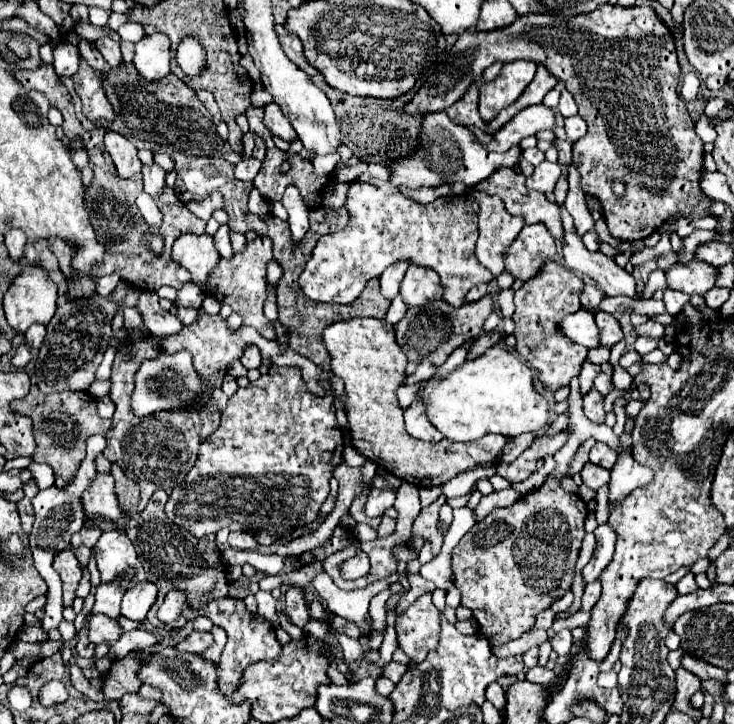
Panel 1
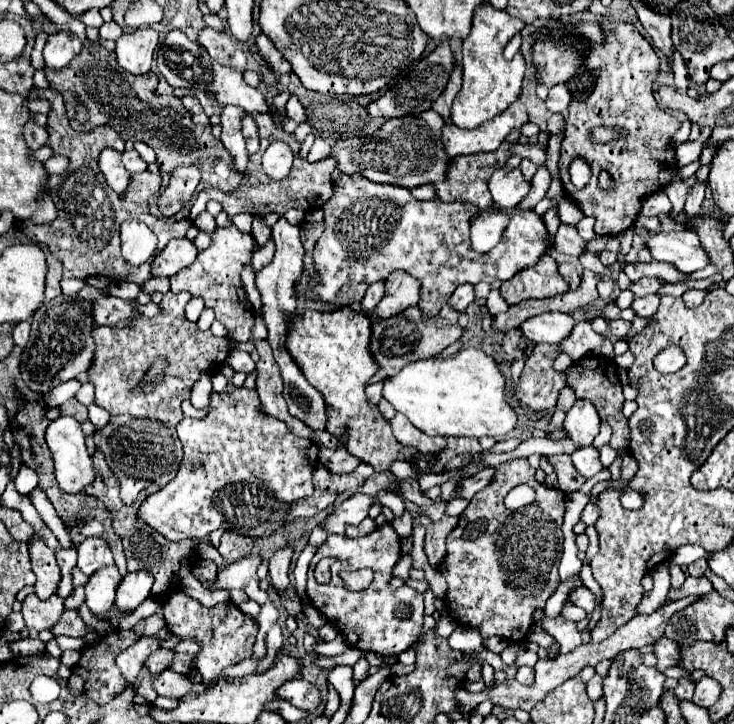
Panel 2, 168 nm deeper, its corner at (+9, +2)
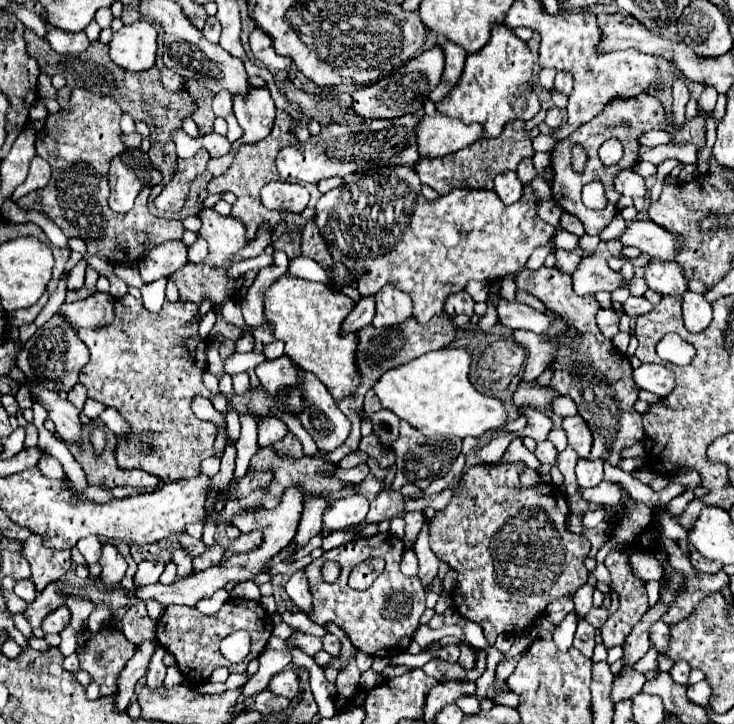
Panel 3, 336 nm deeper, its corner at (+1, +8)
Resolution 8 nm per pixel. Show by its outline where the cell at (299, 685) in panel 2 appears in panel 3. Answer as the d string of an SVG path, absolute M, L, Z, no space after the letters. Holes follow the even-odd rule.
M290 665L286 667L282 673L278 673L276 677L272 677L272 681L268 683L268 689L280 697L286 699L294 699L300 693L300 679L296 673L296 667Z

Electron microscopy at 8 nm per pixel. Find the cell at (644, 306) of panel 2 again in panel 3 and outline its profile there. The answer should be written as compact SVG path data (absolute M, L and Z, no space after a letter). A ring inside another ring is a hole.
M630 295L628 301L624 303L624 311L626 311L630 317L640 317L640 315L652 311L652 309L654 309L654 305L652 305L646 297L634 297L634 295Z

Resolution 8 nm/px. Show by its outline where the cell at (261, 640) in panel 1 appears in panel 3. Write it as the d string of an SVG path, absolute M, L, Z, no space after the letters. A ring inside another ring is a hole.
M228 599L222 609L216 613L216 615L204 615L200 613L196 607L184 607L184 605L168 605L164 615L160 617L158 621L158 627L156 627L156 639L160 641L160 645L170 651L174 657L176 657L176 663L182 671L182 675L188 679L188 681L206 681L210 677L210 673L224 665L228 667L230 673L244 673L248 663L252 659L256 659L270 635L272 635L272 617L266 613L266 609L258 603L258 601L246 601L246 599ZM238 629L244 629L250 633L252 637L252 649L250 649L250 655L242 661L242 663L230 663L222 653L220 653L220 641L224 637L228 637L230 633L238 631Z

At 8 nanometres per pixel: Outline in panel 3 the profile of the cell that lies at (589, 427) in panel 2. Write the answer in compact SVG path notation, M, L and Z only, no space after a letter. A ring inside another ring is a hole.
M580 415L566 417L562 423L562 429L566 431L568 443L576 449L576 453L580 457L588 457L592 449L592 431L588 429L586 421Z

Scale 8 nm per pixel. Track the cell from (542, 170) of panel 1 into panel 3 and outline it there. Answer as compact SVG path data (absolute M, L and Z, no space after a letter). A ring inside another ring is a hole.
M506 171L506 173L500 173L496 179L494 179L494 191L498 193L498 197L510 205L514 201L518 201L522 197L522 181L518 179L516 171Z

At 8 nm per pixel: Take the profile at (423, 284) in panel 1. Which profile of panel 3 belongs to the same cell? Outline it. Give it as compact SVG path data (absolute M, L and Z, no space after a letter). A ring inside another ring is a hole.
M384 285L376 293L376 315L372 325L376 327L392 327L400 325L408 317L412 317L412 297L396 285Z

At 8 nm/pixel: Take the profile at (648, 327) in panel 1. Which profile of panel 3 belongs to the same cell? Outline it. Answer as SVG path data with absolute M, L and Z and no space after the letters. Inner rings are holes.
M600 309L600 313L598 313L598 325L600 325L600 331L608 339L612 339L618 333L618 323L620 323L618 311L614 311L614 309Z

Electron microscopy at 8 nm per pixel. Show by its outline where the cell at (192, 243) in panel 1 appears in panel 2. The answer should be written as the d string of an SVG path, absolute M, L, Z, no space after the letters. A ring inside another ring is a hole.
M172 239L164 251L158 253L158 257L152 261L152 275L154 277L172 277L180 269L188 267L196 259L198 251L192 241L184 239Z

